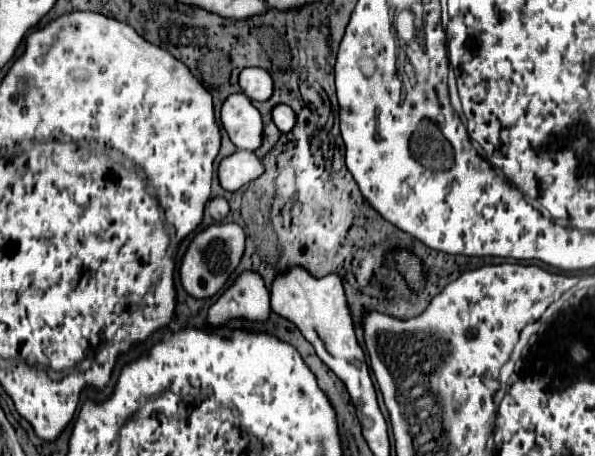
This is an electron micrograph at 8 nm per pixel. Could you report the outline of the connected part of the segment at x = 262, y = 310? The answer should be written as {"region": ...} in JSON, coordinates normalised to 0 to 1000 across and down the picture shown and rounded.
{"region":[[[410,596],[353,675],[346,715],[380,715],[387,702],[447,706],[454,693],[454,640],[427,596]]]}

